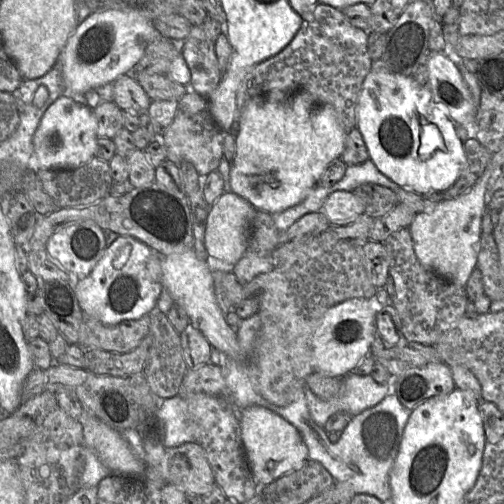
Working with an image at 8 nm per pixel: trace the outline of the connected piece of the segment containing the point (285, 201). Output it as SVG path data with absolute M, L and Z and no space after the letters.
M297 91L287 98L258 96L240 111L236 133L236 155L231 162L231 191L247 200L256 210L270 214L284 211L304 200L318 184L327 166L340 158L345 148L347 131L341 125L335 109L318 104L305 91Z

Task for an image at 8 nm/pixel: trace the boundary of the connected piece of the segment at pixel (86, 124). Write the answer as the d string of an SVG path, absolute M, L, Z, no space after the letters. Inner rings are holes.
M64 93L44 113L33 136L33 166L38 172L47 170L70 170L78 168L95 157L98 121L93 109L78 101L78 97Z

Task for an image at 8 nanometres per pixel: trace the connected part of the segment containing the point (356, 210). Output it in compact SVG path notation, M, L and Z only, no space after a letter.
M338 190L327 197L320 212L327 217L331 226L344 226L364 214L364 210L363 202L353 191Z

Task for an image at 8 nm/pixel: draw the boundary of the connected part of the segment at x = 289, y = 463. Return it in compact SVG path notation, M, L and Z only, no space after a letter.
M261 406L239 410L241 440L255 483L265 486L300 468L308 460L307 447L300 433L290 423Z

